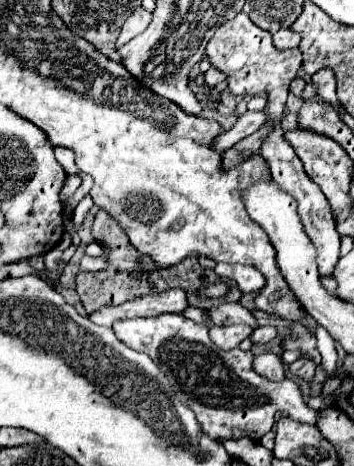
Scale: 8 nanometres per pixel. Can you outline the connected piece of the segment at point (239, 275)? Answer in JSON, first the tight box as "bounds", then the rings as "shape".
{"bounds":[215,262,265,292],"shape":[[[219,262],[215,268],[217,276],[225,276],[231,282],[235,282],[239,286],[241,292],[253,292],[253,290],[261,290],[265,286],[265,276],[255,270],[253,266],[241,266],[241,264],[223,264]]]}

